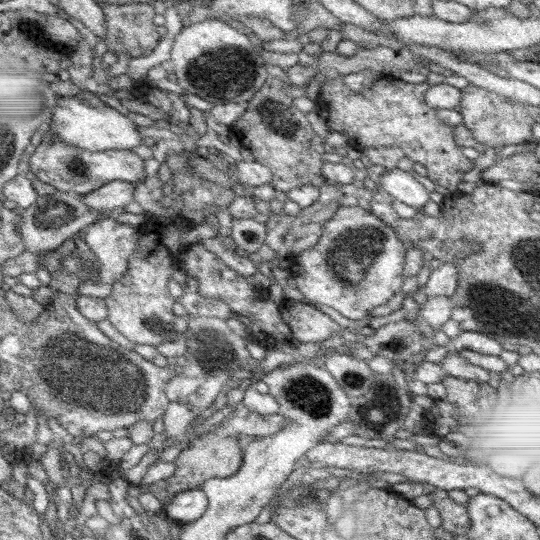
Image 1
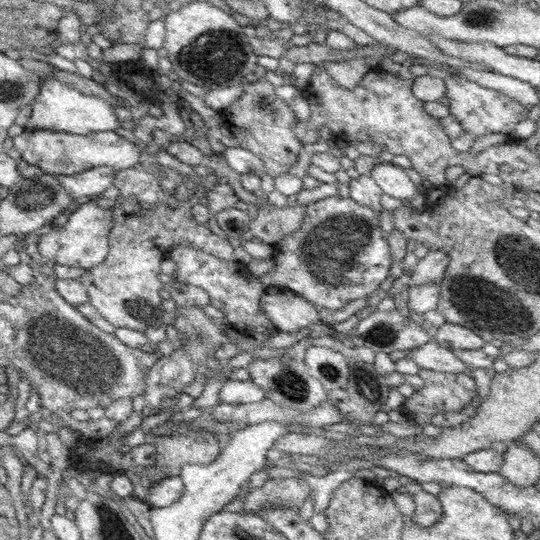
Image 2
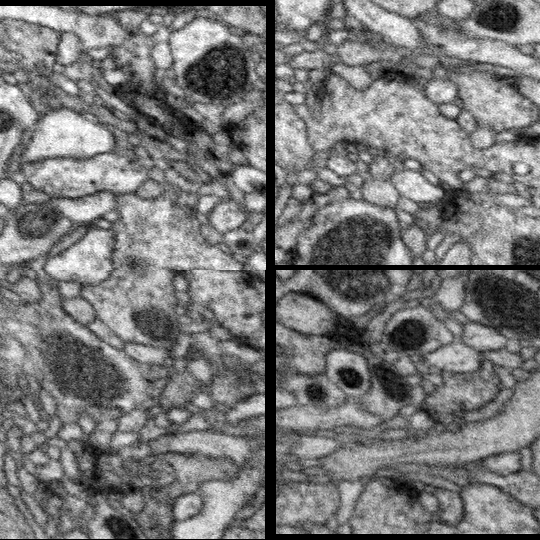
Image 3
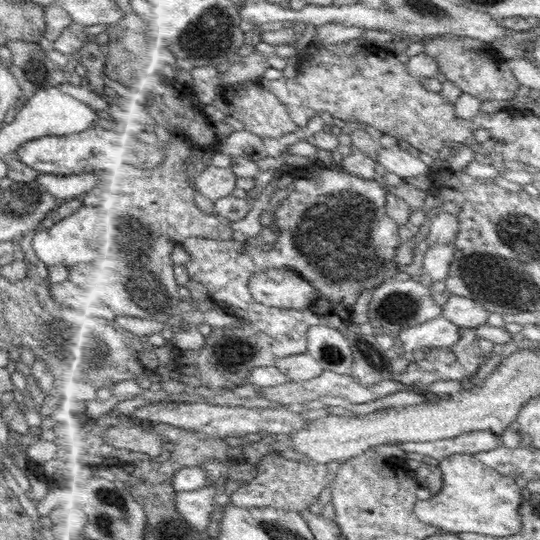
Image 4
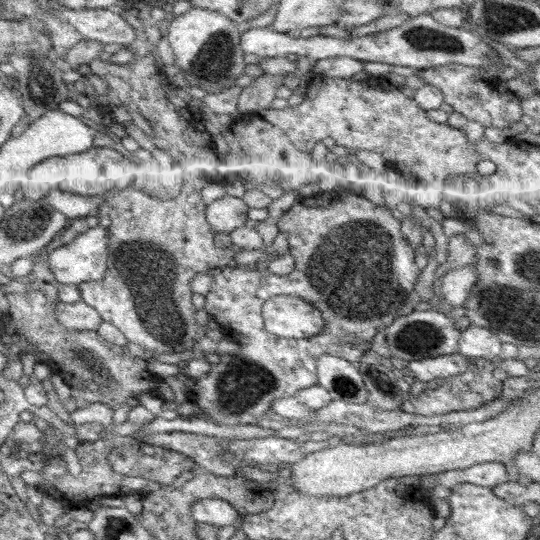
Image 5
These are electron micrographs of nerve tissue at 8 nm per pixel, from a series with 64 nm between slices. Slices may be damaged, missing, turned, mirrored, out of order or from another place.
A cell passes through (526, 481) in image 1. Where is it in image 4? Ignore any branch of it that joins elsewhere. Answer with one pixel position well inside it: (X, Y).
(536, 422)

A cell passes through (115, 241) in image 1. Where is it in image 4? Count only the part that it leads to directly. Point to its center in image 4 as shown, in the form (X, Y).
(74, 241)

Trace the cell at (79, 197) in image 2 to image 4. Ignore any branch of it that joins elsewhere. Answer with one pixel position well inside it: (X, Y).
(65, 187)

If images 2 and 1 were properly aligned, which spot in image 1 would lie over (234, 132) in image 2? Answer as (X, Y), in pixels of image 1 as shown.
(246, 145)

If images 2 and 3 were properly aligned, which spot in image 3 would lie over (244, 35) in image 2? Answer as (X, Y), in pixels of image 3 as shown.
(248, 53)

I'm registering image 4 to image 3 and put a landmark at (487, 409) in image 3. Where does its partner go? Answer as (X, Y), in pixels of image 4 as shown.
(471, 383)

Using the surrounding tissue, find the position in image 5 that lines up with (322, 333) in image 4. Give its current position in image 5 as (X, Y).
(337, 363)

